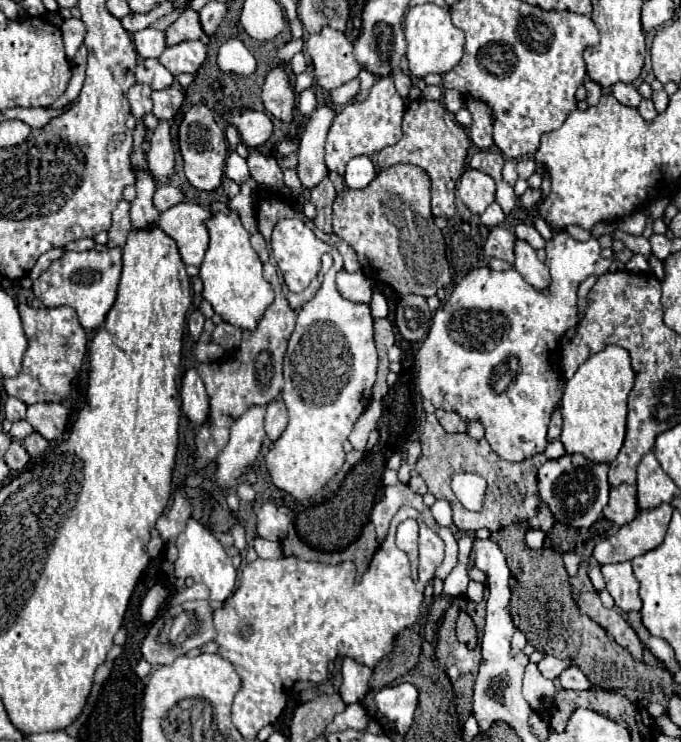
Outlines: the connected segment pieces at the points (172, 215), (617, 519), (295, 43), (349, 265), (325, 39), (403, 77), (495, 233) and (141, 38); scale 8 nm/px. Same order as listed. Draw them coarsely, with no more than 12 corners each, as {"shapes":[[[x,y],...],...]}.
{"shapes":[[[179,202],[159,216],[183,264],[201,266],[211,212]],[[611,488],[603,518],[623,526],[637,516],[637,488]],[[303,38],[290,41],[278,51],[281,62],[302,52]],[[319,230],[315,234],[337,248],[343,256],[345,270],[361,270],[355,250],[337,238],[335,234],[323,234]],[[323,26],[307,36],[317,86],[339,88],[357,78],[353,44]],[[401,72],[393,74],[395,88],[403,102],[409,104],[409,90],[413,86],[411,76]],[[495,226],[483,250],[491,258],[513,264],[515,236]],[[155,28],[133,34],[141,58],[159,58],[165,34]]]}

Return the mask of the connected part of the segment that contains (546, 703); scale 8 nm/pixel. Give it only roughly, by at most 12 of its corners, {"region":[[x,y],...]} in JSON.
{"region":[[535,664],[523,676],[523,694],[535,712],[553,706],[555,686]]}

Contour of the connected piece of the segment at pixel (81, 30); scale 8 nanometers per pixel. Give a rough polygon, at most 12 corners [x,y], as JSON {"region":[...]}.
{"region":[[69,18],[61,26],[65,56],[73,60],[83,44],[85,26]]}

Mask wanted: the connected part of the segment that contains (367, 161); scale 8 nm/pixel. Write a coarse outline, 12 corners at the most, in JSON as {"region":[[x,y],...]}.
{"region":[[369,156],[351,158],[345,186],[365,188],[375,176]]}

